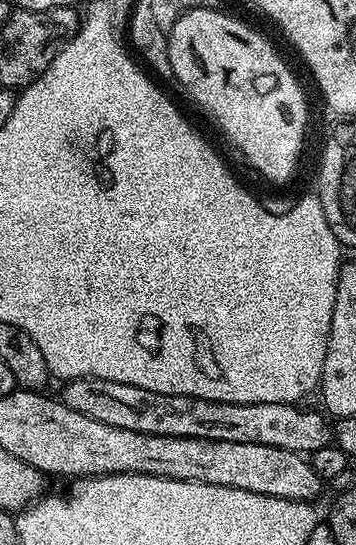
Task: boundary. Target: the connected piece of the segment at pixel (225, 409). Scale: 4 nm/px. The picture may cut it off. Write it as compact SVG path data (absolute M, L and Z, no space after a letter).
M74 377L67 383L70 384L60 392L60 398L68 409L76 409L76 413L84 413L84 417L92 417L92 421L116 425L116 429L132 429L132 433L244 441L299 453L312 453L332 443L331 420L321 410L309 411L306 405L208 401L191 395L152 393L152 389L140 389L140 385L89 377Z

